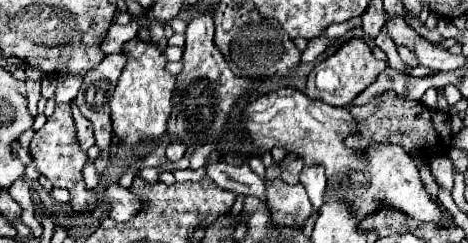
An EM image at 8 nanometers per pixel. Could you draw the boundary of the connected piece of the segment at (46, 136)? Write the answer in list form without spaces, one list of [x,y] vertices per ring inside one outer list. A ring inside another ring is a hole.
[[[57,104],[55,112],[47,118],[45,126],[35,132],[35,136],[31,140],[31,146],[29,146],[29,154],[35,160],[35,166],[37,166],[39,174],[43,174],[53,186],[69,190],[71,198],[69,198],[67,212],[77,212],[77,214],[93,212],[101,204],[99,194],[95,190],[87,190],[85,180],[81,176],[81,170],[83,170],[83,166],[87,164],[89,158],[87,158],[87,152],[83,152],[79,148],[77,130],[75,130],[75,122],[73,122],[69,104]]]

